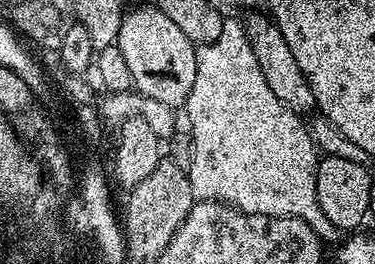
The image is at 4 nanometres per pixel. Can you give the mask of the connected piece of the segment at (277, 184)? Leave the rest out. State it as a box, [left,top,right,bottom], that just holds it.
[183,16,342,243]

